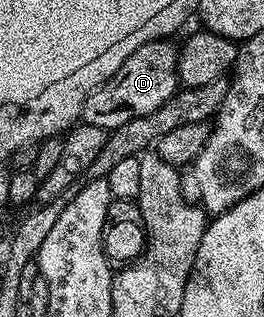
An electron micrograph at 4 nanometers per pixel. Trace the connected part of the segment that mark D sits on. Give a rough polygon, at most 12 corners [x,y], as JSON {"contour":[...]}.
{"contour":[[139,45],[83,101],[106,133],[179,89],[178,48]]}

